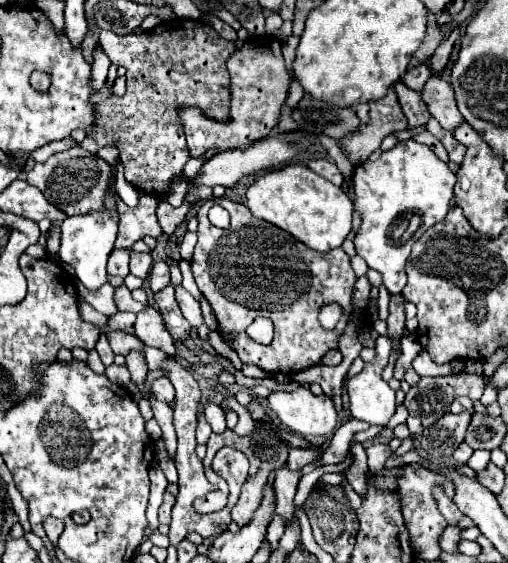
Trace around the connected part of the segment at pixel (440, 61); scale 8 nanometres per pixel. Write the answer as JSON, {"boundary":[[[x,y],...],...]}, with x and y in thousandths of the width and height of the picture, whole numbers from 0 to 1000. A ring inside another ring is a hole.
{"boundary":[[[894,50],[894,53],[886,57],[882,71],[874,71],[874,75],[858,85],[858,92],[854,92],[850,103],[846,103],[846,128],[850,128],[850,131],[862,135],[862,131],[874,128],[874,121],[878,121],[878,114],[882,114],[882,107],[886,107],[890,85],[894,85],[894,78],[898,78],[902,67],[906,67],[906,53]]]}

